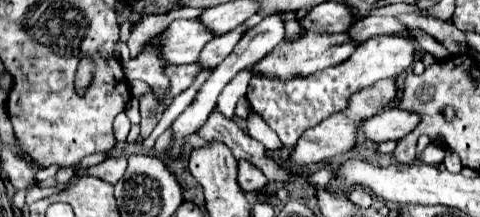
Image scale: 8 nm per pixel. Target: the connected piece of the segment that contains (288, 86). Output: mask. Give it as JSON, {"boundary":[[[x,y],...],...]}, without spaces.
{"boundary":[[[407,34],[375,36],[359,44],[343,64],[325,68],[305,78],[293,78],[293,80],[281,82],[281,80],[253,76],[249,82],[247,98],[251,108],[263,116],[263,120],[271,126],[273,132],[277,132],[279,140],[287,148],[293,148],[307,128],[317,126],[321,120],[345,110],[349,104],[349,98],[355,92],[359,92],[361,88],[369,88],[383,78],[401,76],[411,68],[413,62],[415,62],[415,46],[411,42],[411,36]]]}

